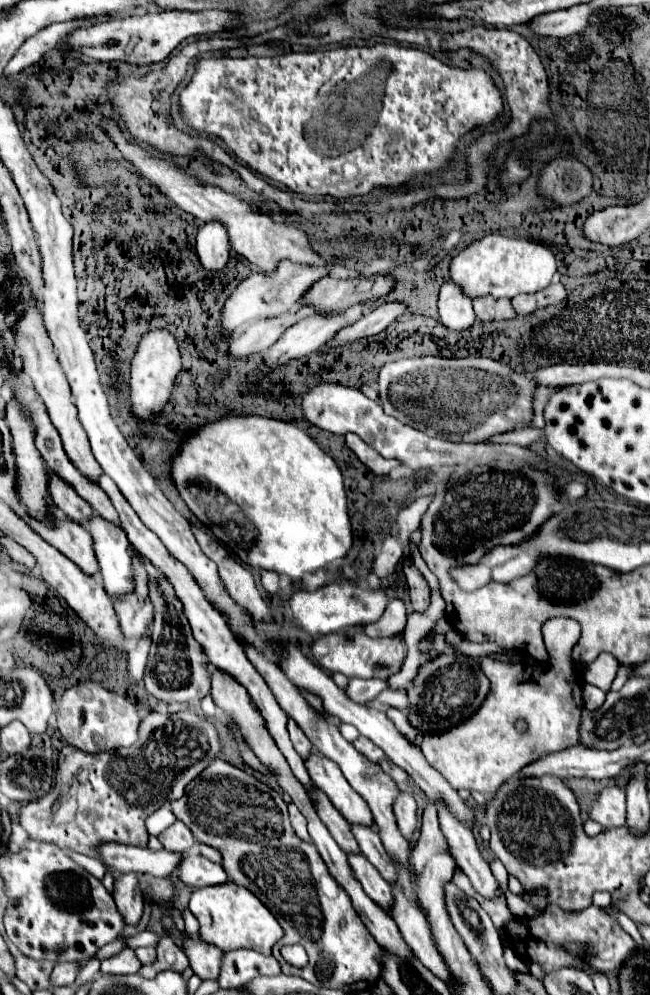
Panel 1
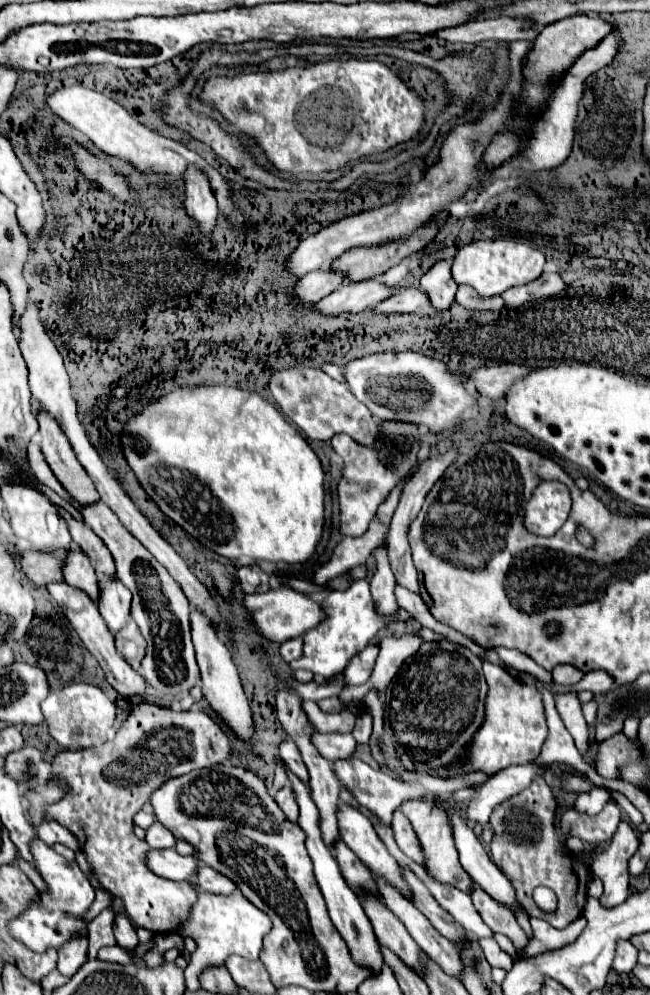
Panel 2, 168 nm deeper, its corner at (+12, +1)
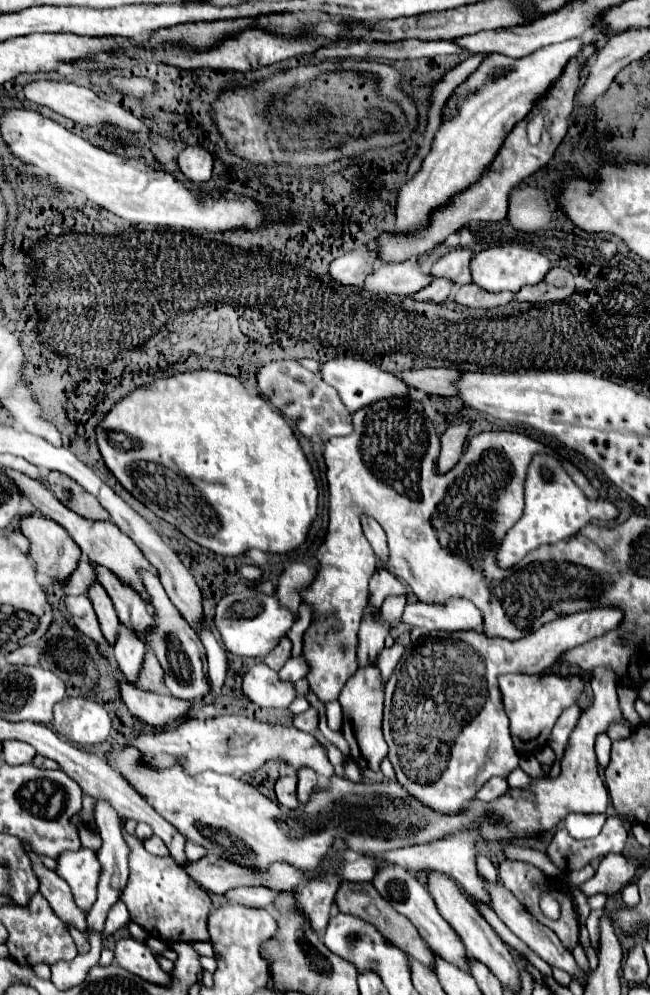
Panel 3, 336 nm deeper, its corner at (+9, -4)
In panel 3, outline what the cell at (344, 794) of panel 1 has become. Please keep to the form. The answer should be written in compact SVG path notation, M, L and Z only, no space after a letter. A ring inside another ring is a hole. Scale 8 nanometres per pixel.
M386 866L386 870L382 870L382 874L378 874L378 878L374 878L372 884L392 904L396 912L404 914L416 926L416 930L422 934L422 938L434 952L438 952L448 962L460 966L462 970L468 970L468 956L466 956L462 940L452 930L452 926L438 914L438 908L434 906L430 892L416 880L416 876L412 876L408 870L402 870L402 866Z

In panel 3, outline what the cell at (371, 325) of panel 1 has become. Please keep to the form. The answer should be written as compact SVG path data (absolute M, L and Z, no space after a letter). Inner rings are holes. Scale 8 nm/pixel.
M438 278L438 280L432 280L430 286L422 288L412 298L416 298L416 302L444 302L450 296L452 288L454 288L454 284L450 280Z

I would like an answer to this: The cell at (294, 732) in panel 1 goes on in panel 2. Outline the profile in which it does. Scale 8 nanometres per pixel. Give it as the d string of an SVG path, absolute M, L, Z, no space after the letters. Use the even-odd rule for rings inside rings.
M285 739L283 745L279 745L279 757L283 759L283 763L287 765L287 769L289 769L297 779L301 779L303 783L309 781L307 767L305 767L305 763L303 763L303 759L301 759L301 753L299 753L295 741Z

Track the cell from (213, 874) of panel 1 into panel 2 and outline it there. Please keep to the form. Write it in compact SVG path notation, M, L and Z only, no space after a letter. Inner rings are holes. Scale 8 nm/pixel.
M199 865L199 873L197 873L197 885L203 889L203 891L209 891L209 893L215 893L215 895L229 895L233 891L237 891L235 883L221 875L219 871L215 871L213 867L209 865Z

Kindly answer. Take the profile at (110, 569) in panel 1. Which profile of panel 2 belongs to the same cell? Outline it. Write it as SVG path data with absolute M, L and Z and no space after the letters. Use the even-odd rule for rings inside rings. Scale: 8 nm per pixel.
M101 577L99 585L101 585L101 595L99 595L97 607L107 627L115 635L131 619L131 591L123 587L121 581L115 581L115 585L111 585L107 577Z

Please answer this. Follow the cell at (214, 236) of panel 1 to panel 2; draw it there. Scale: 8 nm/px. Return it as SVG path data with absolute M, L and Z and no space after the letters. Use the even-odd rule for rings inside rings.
M187 165L185 173L185 209L187 215L201 223L203 233L211 233L217 217L217 199L209 185L209 177L197 165Z

